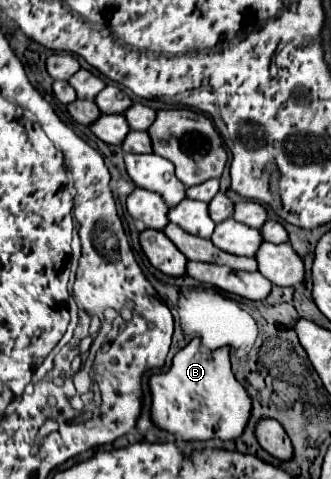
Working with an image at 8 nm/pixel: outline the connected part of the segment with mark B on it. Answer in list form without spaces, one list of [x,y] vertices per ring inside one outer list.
[[[195,338],[175,354],[171,368],[165,374],[153,376],[149,384],[153,394],[153,422],[161,430],[179,434],[183,440],[233,440],[241,436],[249,420],[251,398],[231,372],[229,348],[207,352]]]

